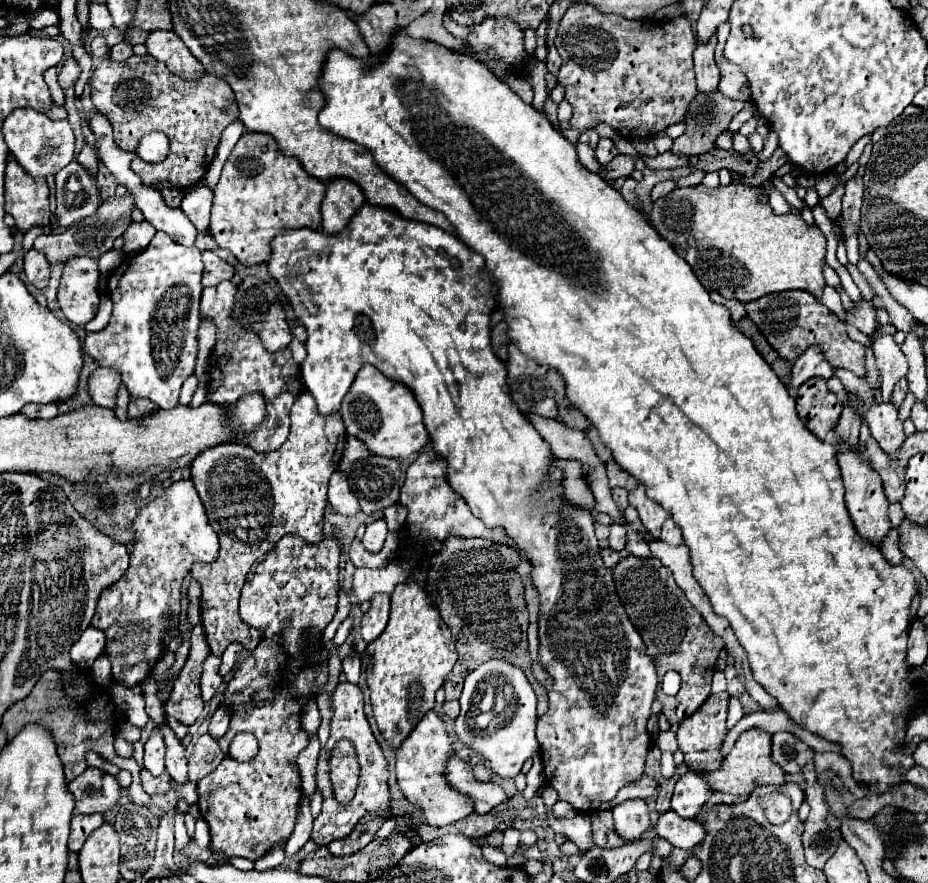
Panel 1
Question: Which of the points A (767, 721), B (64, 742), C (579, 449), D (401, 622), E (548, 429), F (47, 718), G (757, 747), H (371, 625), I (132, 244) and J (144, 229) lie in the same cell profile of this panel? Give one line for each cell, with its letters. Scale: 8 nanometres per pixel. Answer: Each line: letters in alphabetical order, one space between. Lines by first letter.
A
B F
C E
D
G
H
I J

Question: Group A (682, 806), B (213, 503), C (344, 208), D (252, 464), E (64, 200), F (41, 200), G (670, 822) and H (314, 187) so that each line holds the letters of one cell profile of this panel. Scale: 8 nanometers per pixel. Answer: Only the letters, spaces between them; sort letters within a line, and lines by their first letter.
A
B D
C
E
F
G
H

